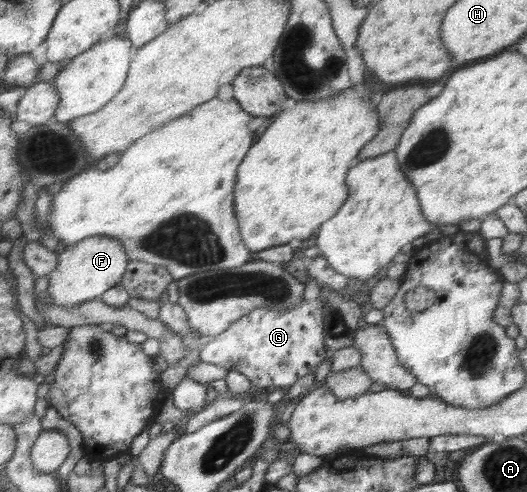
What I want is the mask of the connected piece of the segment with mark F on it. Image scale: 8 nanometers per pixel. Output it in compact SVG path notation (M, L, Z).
M111 236L87 238L77 245L68 246L59 255L59 264L49 276L50 287L45 292L52 295L54 304L61 304L68 308L77 307L103 297L111 288L121 284L131 261L130 253L120 239Z

